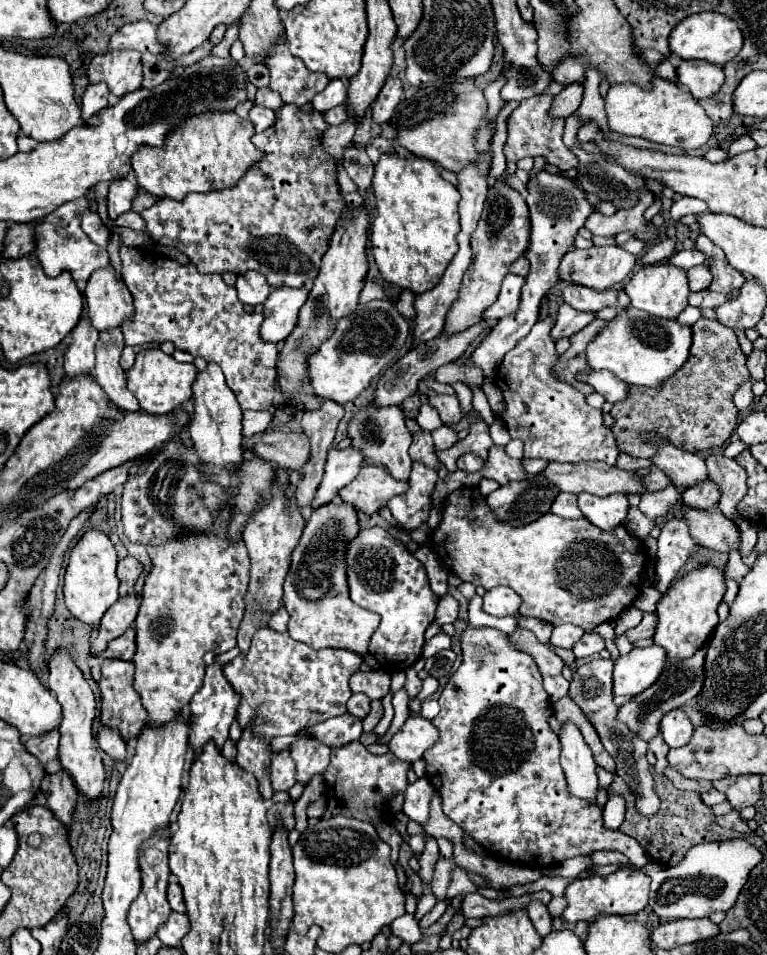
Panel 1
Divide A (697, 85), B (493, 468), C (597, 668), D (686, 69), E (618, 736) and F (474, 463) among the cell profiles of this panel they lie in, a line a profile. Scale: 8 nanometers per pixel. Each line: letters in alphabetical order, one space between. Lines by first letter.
A D
B
C E
F

